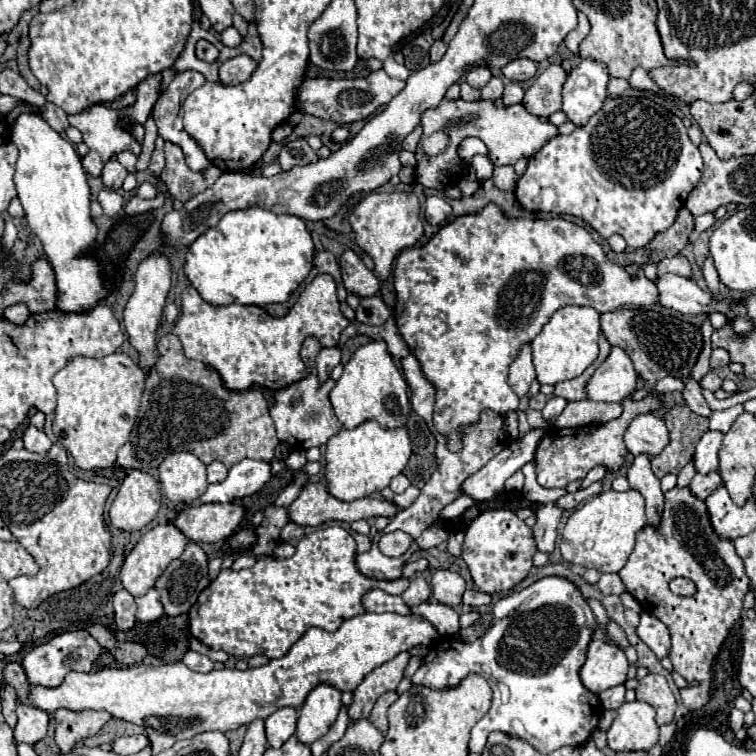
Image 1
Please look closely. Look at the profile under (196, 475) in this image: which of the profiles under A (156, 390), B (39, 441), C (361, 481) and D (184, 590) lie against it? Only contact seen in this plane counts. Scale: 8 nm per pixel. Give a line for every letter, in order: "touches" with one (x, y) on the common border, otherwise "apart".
A: touches (180, 451)
B: apart
C: apart
D: apart

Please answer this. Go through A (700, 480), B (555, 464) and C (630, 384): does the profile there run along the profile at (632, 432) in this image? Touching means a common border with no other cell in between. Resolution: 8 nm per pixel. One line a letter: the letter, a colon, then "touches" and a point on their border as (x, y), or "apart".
A: apart
B: touches (628, 426)
C: apart

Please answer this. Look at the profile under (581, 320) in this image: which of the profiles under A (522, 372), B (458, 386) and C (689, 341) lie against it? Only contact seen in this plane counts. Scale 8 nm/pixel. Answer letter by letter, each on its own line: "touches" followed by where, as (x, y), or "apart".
A: touches (532, 361)
B: touches (564, 306)
C: touches (599, 323)

